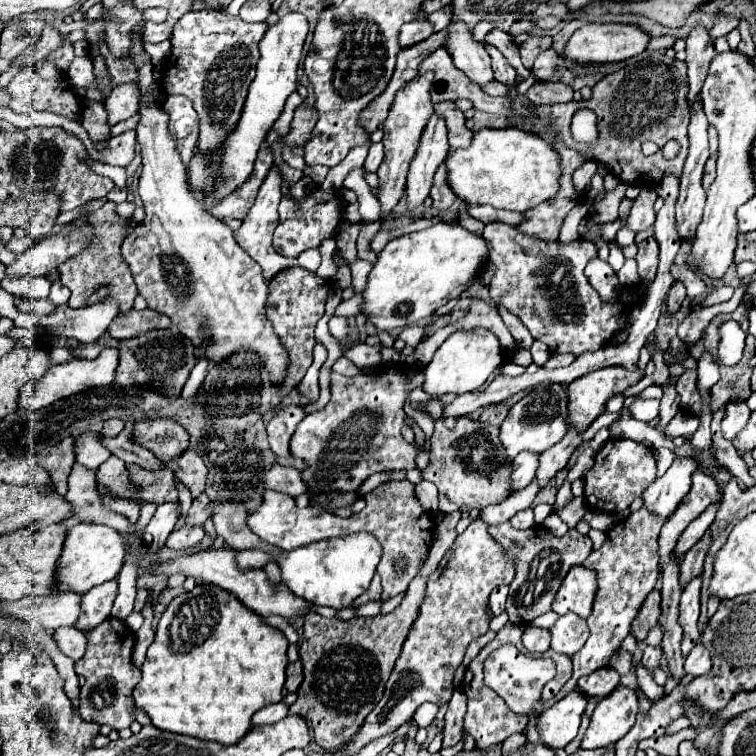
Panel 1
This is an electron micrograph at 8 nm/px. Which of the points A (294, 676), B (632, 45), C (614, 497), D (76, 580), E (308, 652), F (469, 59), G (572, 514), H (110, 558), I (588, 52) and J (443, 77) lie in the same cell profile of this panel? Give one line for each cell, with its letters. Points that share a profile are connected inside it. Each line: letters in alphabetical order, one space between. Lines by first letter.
A
B I
C
D H
E
F
G
J

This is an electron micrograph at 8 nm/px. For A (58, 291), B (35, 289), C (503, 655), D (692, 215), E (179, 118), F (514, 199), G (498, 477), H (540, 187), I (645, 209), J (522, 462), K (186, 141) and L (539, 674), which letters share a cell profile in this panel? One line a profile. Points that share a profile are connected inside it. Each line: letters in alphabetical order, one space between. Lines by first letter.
A
B
C L
D
E K
F H
G
I
J

